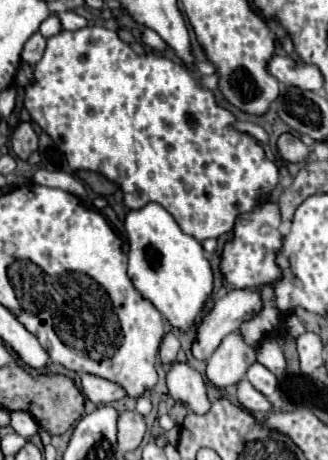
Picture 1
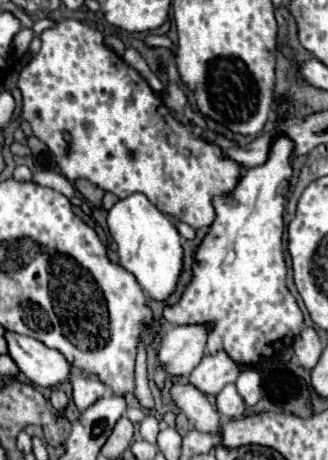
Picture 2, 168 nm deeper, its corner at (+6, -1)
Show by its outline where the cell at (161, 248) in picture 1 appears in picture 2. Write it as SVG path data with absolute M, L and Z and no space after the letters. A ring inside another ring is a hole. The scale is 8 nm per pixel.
M133 193L109 209L107 225L119 247L119 265L135 275L137 283L151 299L167 301L175 293L183 273L181 235L171 219L163 215L143 193Z

